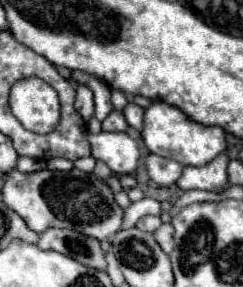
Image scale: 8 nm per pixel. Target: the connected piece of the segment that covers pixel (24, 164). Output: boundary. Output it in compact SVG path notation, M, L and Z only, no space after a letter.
M19 158L19 162L17 162L19 172L39 172L45 168L47 168L47 162L37 160L37 158Z

